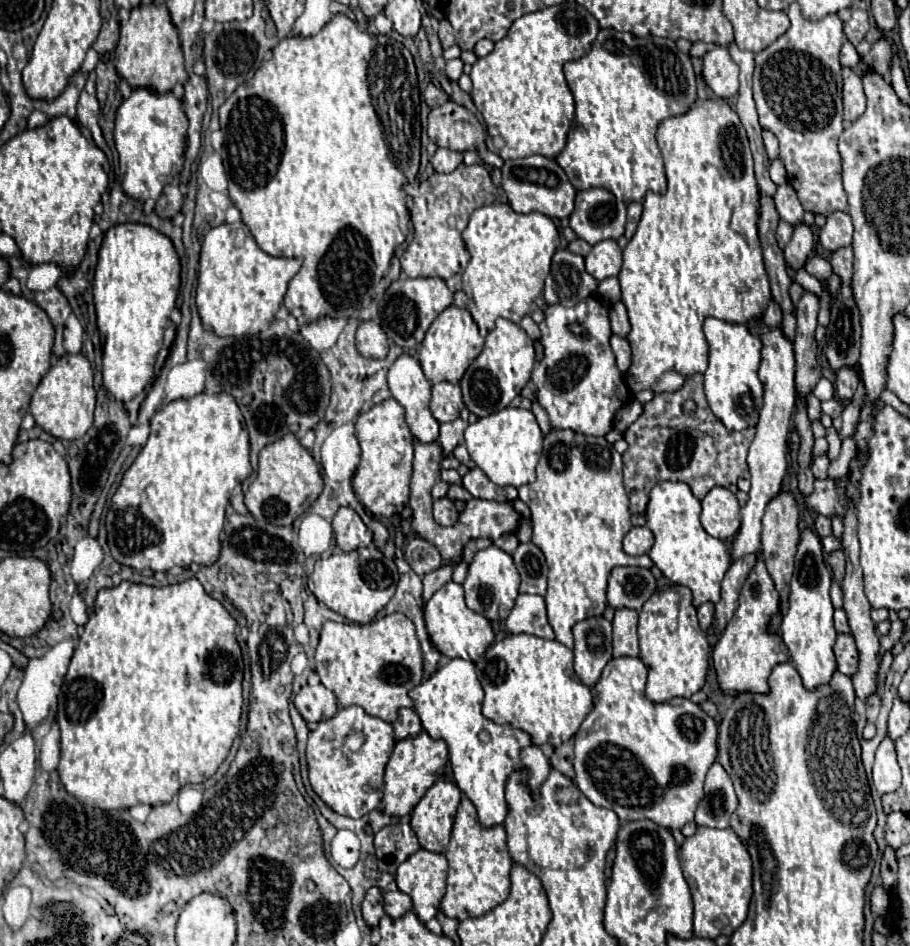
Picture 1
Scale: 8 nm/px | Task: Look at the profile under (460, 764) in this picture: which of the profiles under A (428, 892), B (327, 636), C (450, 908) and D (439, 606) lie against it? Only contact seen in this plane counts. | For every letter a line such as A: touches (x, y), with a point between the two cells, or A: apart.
A: apart
B: touches (410, 691)
C: touches (477, 814)
D: touches (462, 658)

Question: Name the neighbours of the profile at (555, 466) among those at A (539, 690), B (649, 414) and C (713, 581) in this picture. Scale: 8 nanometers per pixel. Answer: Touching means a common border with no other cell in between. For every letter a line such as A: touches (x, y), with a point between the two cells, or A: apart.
A: touches (563, 643)
B: touches (624, 485)
C: touches (651, 559)

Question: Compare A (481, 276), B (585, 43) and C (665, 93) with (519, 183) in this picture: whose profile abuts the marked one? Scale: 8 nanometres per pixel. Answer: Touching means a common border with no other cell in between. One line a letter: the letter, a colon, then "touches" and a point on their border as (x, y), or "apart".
A: touches (527, 213)
B: touches (531, 155)
C: touches (565, 174)

